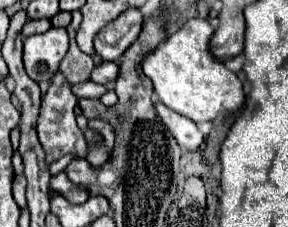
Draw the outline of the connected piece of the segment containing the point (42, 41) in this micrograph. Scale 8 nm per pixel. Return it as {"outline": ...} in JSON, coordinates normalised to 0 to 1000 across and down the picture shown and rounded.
{"outline":[[[177,123],[163,150],[122,150],[87,167],[80,273],[94,326],[128,361],[177,352],[205,308],[205,273],[226,256],[233,211],[240,159],[219,123]]]}

